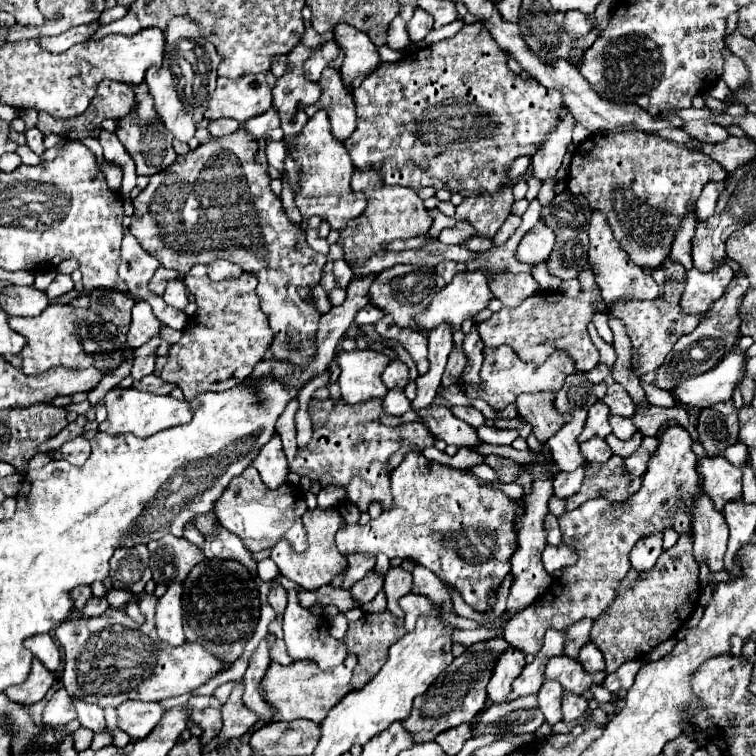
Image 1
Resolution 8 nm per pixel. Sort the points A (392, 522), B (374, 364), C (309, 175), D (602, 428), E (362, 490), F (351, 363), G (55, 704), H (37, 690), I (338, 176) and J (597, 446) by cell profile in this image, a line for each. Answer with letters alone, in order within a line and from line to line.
A
B F
C I
D
E
G
H
J

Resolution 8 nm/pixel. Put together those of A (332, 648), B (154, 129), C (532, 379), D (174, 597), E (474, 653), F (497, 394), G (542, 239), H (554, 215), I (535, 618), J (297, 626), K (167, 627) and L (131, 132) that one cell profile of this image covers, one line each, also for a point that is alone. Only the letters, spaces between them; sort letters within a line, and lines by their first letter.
A J
B L
C F
D K
E
G
H
I

